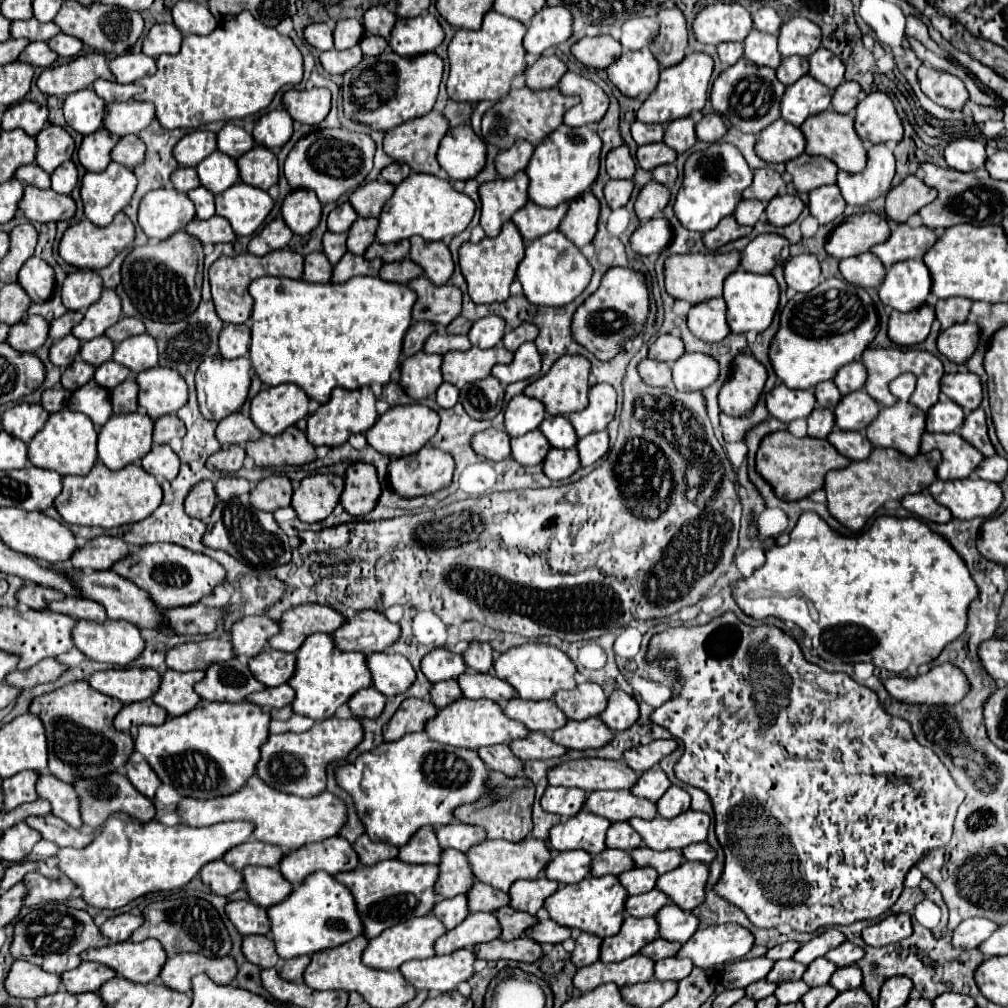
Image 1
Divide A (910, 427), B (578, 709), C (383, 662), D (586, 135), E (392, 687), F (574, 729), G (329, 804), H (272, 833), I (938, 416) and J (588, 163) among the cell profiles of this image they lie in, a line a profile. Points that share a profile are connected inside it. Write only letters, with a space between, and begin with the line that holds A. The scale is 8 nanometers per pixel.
A
B
C E
D J
F
G H
I

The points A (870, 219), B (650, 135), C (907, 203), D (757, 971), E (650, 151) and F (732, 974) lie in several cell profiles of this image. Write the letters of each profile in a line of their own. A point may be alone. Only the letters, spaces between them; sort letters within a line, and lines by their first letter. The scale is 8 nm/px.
A
B
C
D F
E

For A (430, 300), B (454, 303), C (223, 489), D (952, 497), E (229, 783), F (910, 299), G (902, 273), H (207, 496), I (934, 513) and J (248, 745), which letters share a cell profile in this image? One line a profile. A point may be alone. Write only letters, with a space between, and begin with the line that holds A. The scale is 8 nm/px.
A B
C
D
E J
F G
H
I

